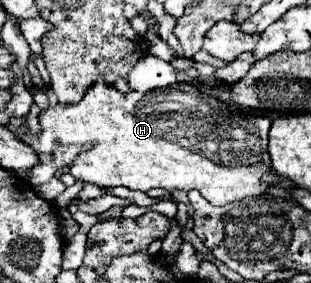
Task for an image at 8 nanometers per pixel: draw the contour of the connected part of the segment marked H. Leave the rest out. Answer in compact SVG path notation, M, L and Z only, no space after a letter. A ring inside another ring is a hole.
M180 73L172 87L124 95L100 79L84 93L80 103L50 105L38 115L40 133L18 133L18 139L38 155L54 153L62 145L90 145L76 155L70 173L74 179L100 187L196 189L212 205L262 195L268 183L262 183L260 177L272 171L266 151L272 121L216 99L206 85Z

